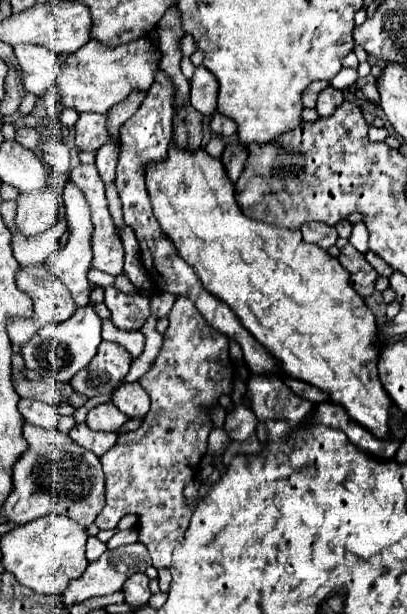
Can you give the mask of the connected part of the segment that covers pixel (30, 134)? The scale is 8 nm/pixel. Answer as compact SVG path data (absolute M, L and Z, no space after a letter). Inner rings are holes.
M19 128L17 130L17 142L21 144L21 146L25 146L25 148L35 148L35 146L39 146L41 144L41 134L35 130L35 128Z

